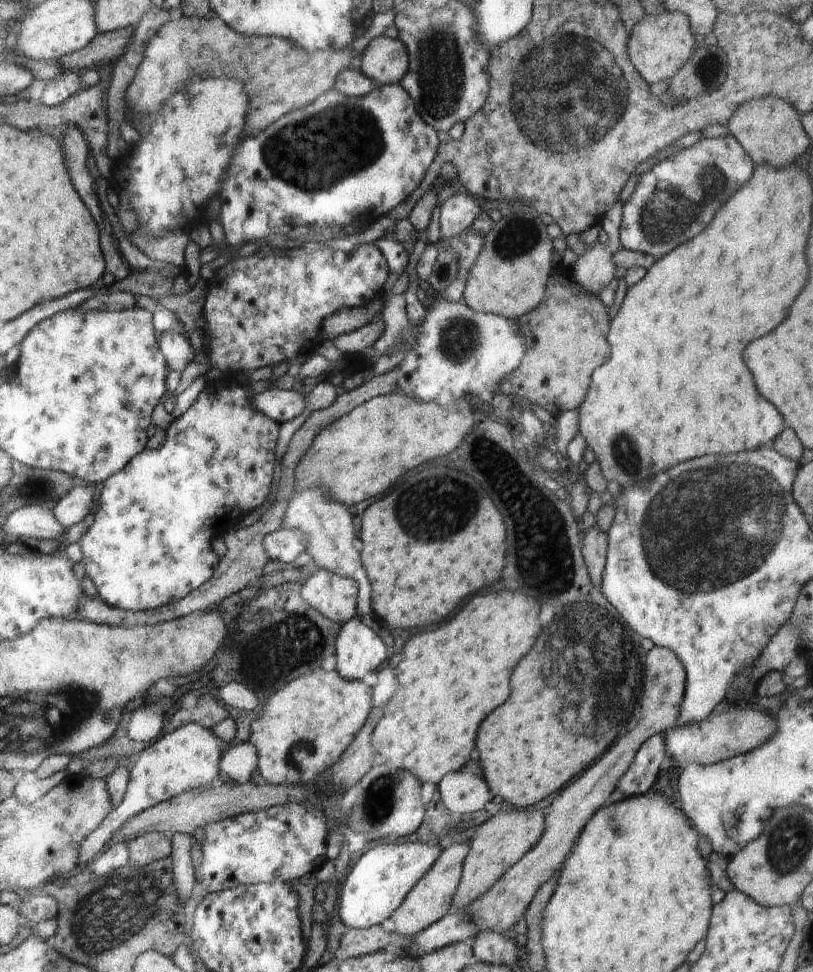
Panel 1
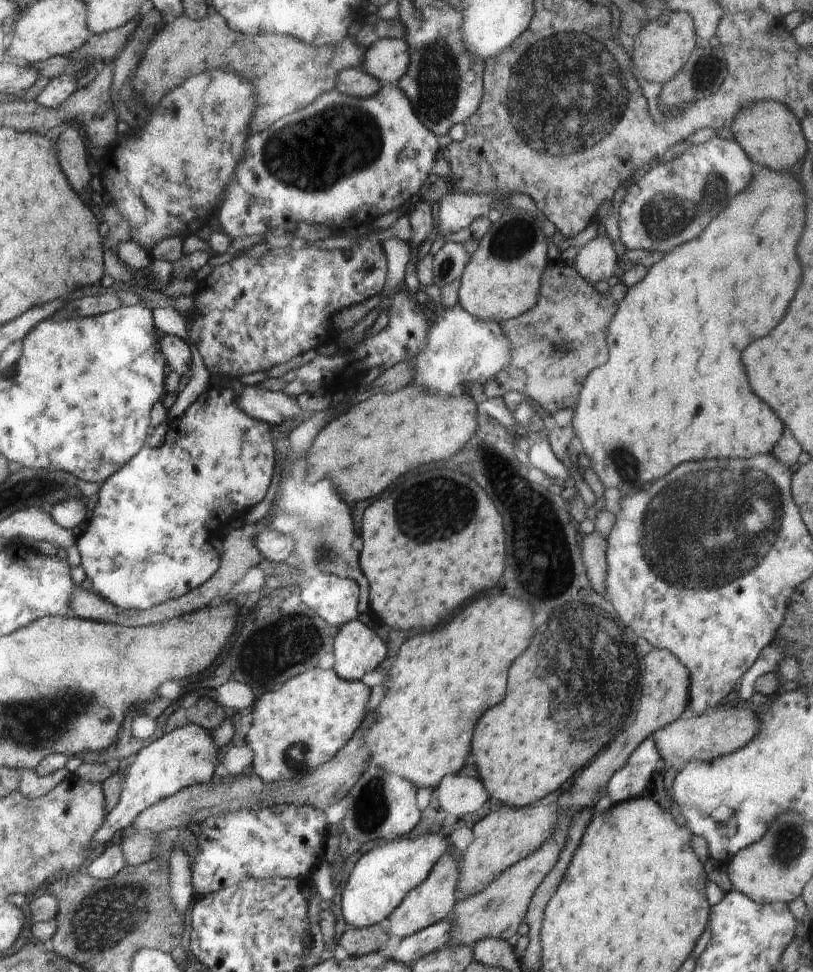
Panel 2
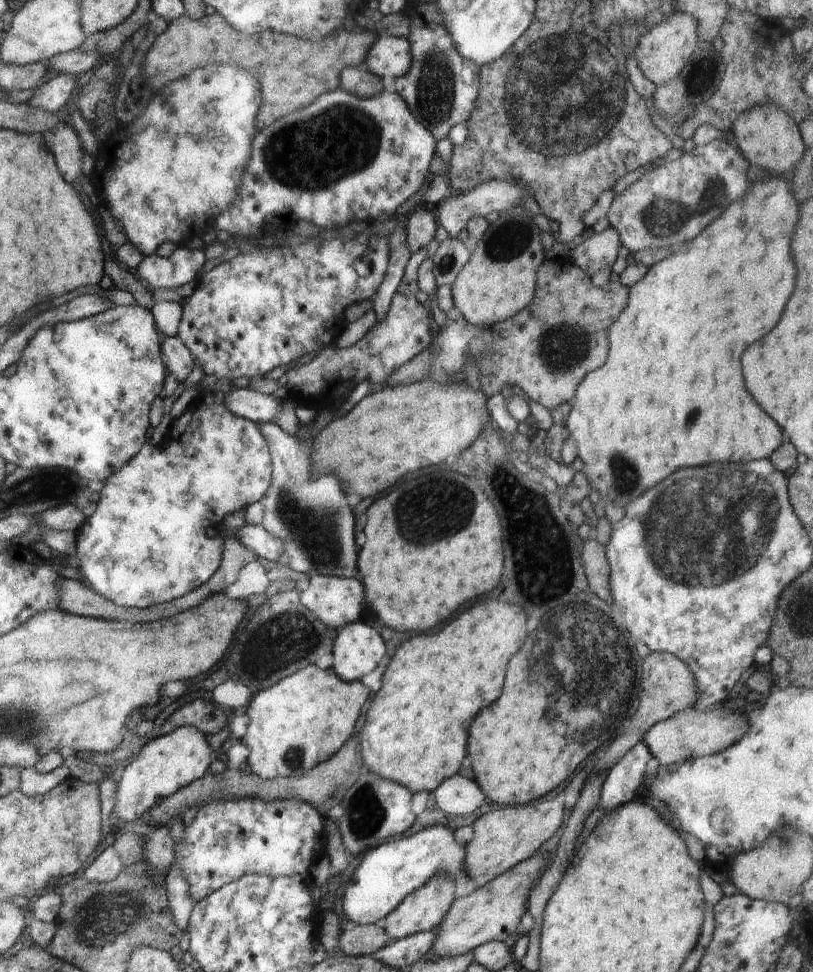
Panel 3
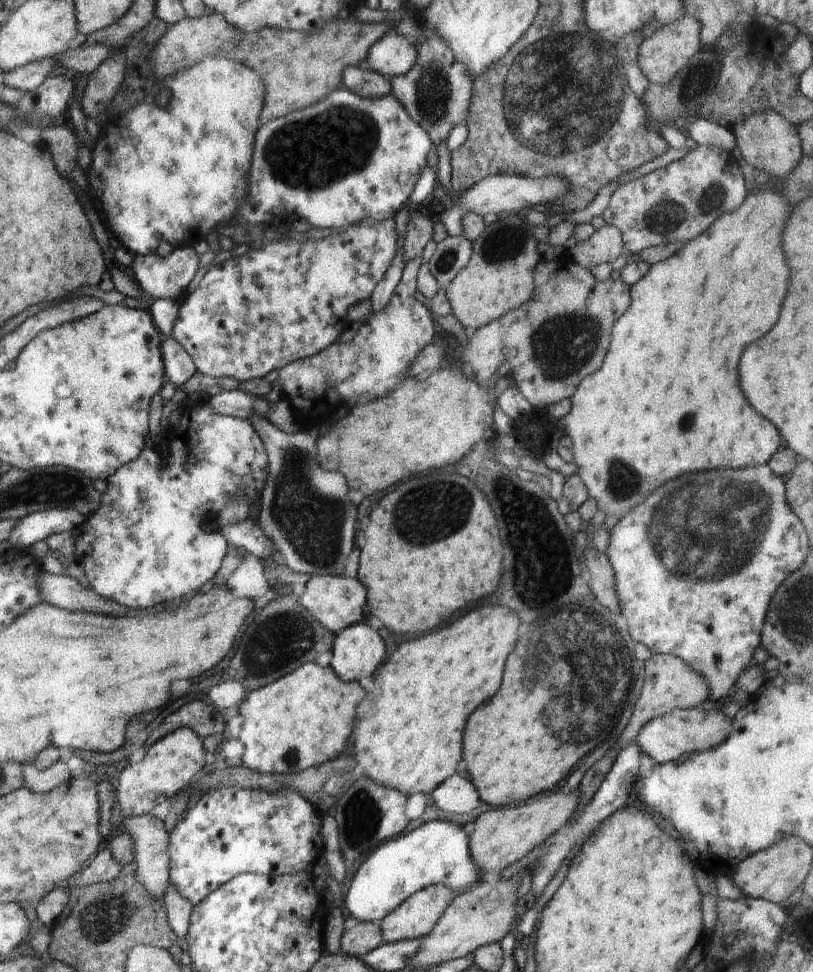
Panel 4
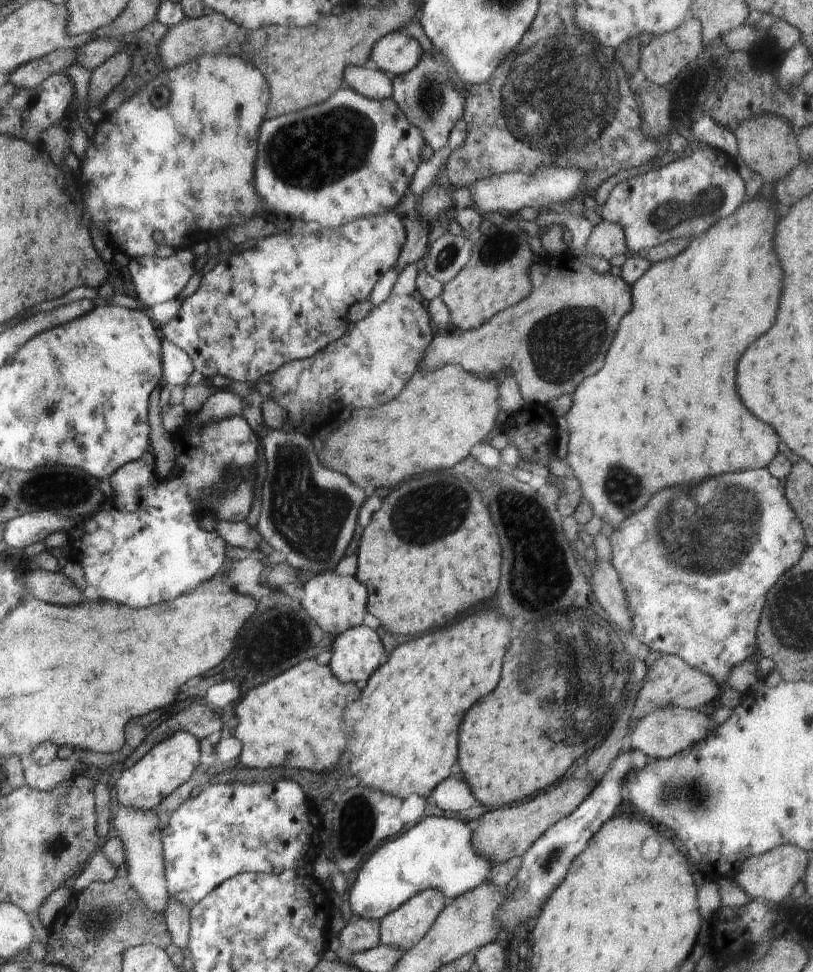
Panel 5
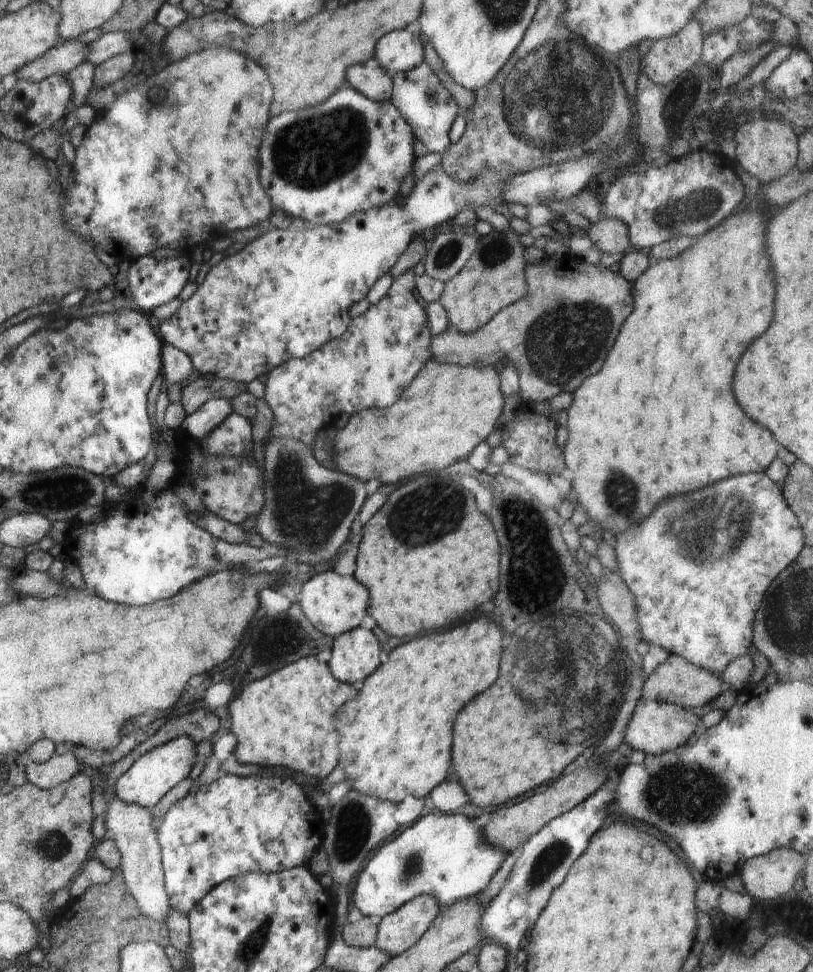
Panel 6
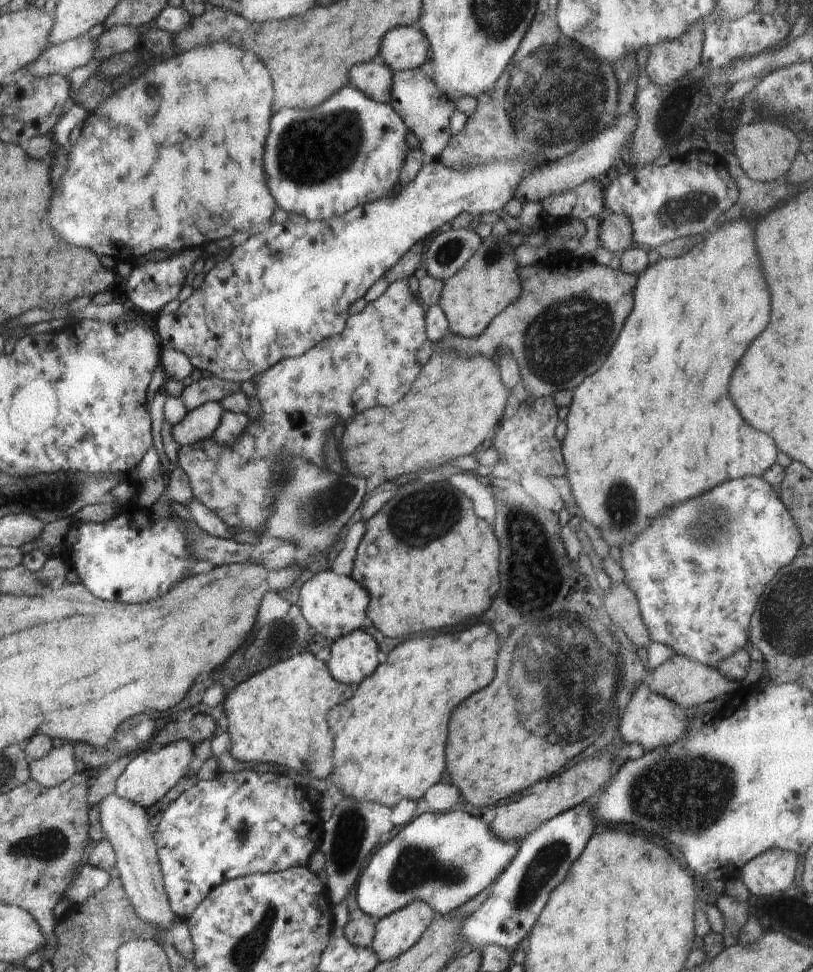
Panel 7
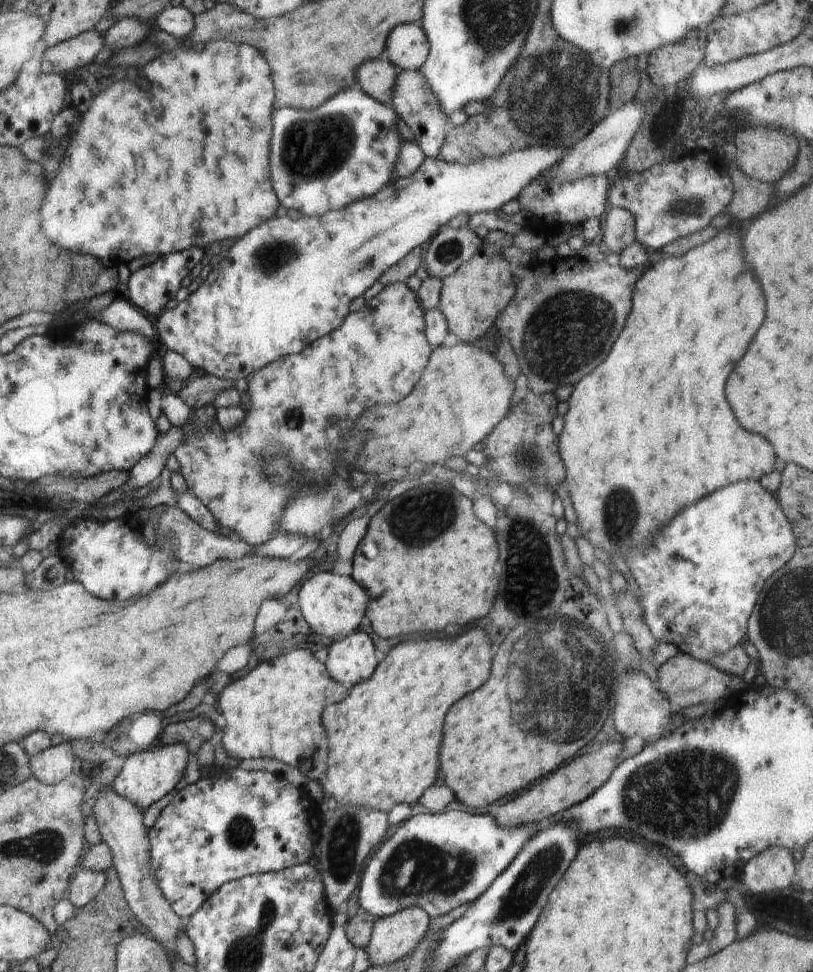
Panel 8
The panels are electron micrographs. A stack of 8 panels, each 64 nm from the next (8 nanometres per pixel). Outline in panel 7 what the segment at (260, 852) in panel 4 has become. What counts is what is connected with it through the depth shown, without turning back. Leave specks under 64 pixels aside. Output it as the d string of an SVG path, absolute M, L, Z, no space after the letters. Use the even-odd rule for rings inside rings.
M263 768L255 770L242 770L242 772L220 772L216 778L210 780L199 780L198 784L189 787L182 792L176 800L172 801L168 808L164 810L162 818L157 827L153 828L156 846L158 846L158 858L163 876L164 890L168 897L171 909L175 916L187 920L190 914L196 910L200 904L219 884L230 879L240 878L254 873L275 873L295 866L308 866L310 857L319 849L319 844L323 838L323 823L318 810L312 810L308 807L308 796L304 793L302 787L290 779L270 770Z

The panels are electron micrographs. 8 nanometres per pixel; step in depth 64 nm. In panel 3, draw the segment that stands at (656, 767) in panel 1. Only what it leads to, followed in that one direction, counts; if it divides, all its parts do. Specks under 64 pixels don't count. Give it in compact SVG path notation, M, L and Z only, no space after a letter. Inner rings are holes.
M640 741L612 766L602 784L599 801L604 812L632 801L644 782L645 768L652 758L652 750L648 750L646 742Z

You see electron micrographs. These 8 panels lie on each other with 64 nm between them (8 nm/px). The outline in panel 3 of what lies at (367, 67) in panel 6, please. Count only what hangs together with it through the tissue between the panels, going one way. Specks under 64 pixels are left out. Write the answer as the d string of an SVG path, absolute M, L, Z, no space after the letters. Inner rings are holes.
M363 66L344 68L340 88L348 92L348 94L353 94L360 98L375 97L385 91L382 79Z

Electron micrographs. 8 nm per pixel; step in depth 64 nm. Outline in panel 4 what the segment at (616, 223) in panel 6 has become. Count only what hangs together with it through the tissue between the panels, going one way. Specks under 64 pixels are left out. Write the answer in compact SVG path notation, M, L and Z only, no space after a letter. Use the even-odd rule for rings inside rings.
M614 225L596 229L587 240L572 241L568 247L572 247L576 262L586 268L606 262L618 265L618 260L627 257L620 230Z

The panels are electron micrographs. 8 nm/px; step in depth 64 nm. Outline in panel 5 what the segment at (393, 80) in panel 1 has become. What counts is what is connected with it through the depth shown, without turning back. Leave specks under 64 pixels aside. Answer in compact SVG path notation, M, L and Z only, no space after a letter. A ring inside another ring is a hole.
M394 31L376 41L370 64L389 76L406 74L420 62L423 49L406 31Z

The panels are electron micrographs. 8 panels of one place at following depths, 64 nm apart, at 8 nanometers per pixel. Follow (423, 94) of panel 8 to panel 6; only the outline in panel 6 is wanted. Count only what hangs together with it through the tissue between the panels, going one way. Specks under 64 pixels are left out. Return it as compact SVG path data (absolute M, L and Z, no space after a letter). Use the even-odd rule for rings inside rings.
M422 62L412 70L395 73L392 78L393 93L390 100L392 104L402 114L402 118L412 126L415 137L428 148L428 153L443 153L451 143L449 132L452 123L462 111L448 90L448 85L442 83L427 62Z

